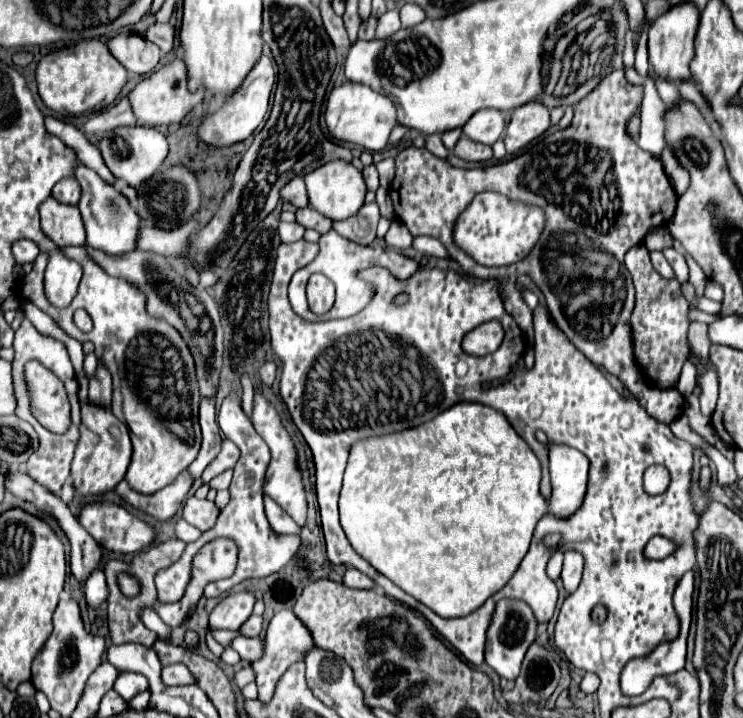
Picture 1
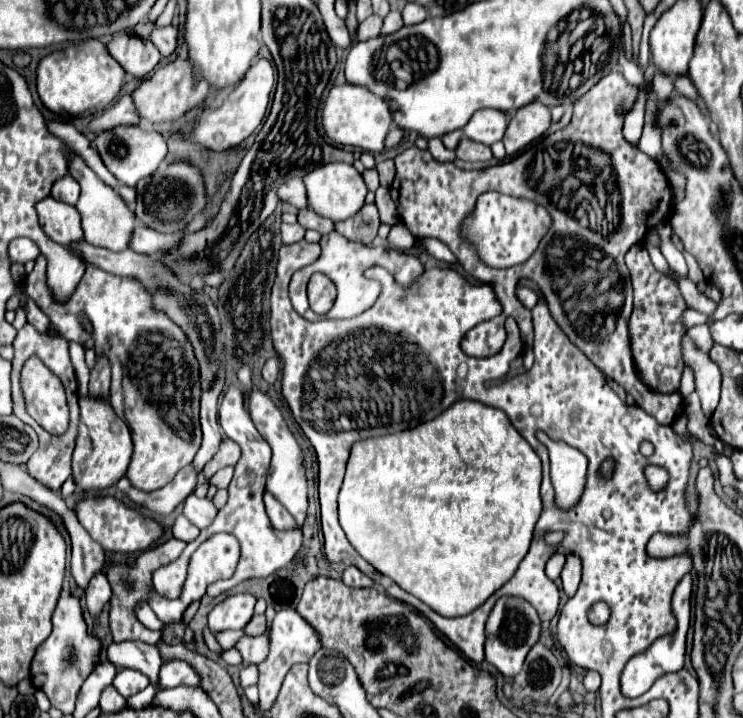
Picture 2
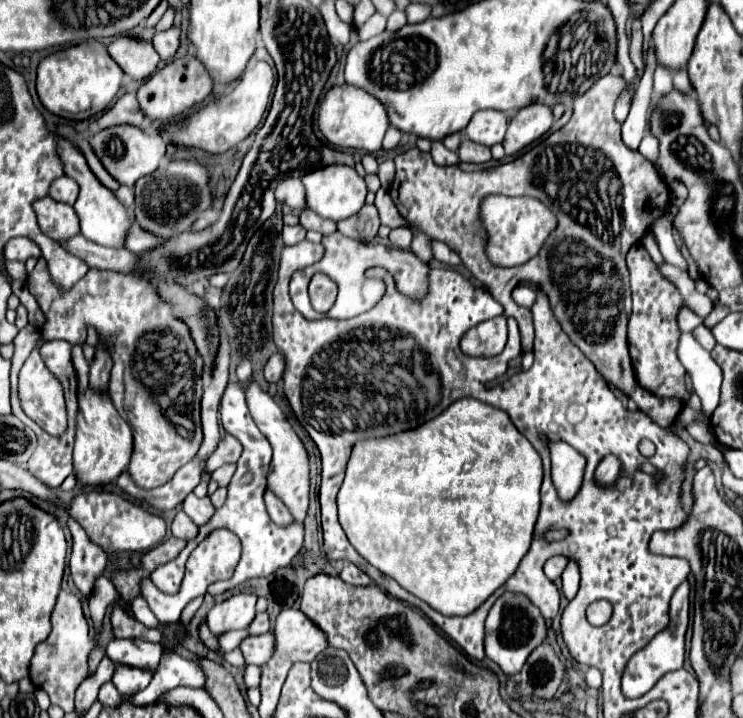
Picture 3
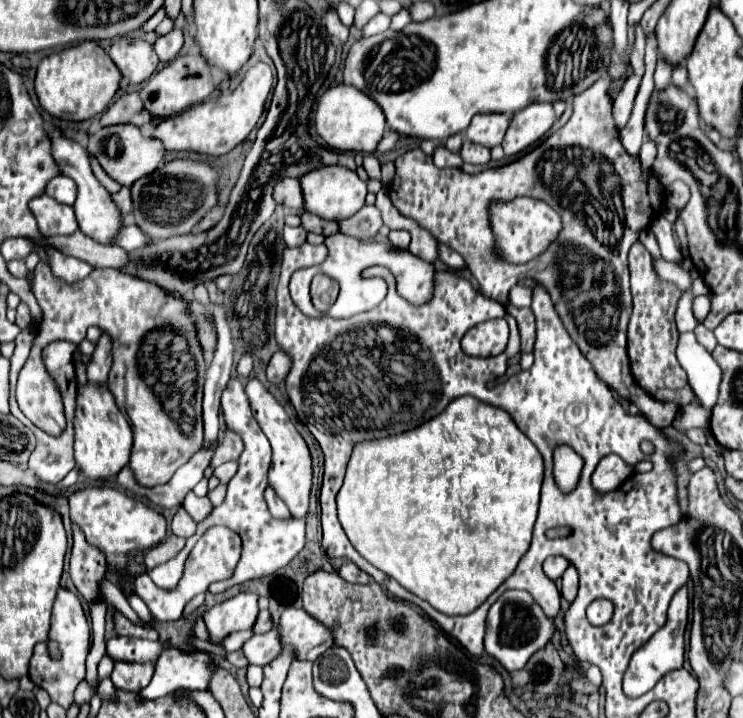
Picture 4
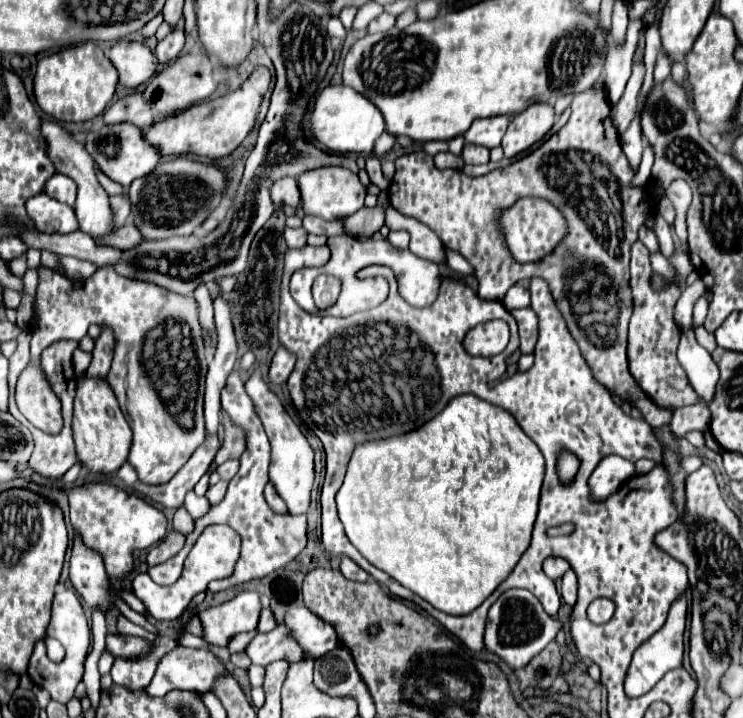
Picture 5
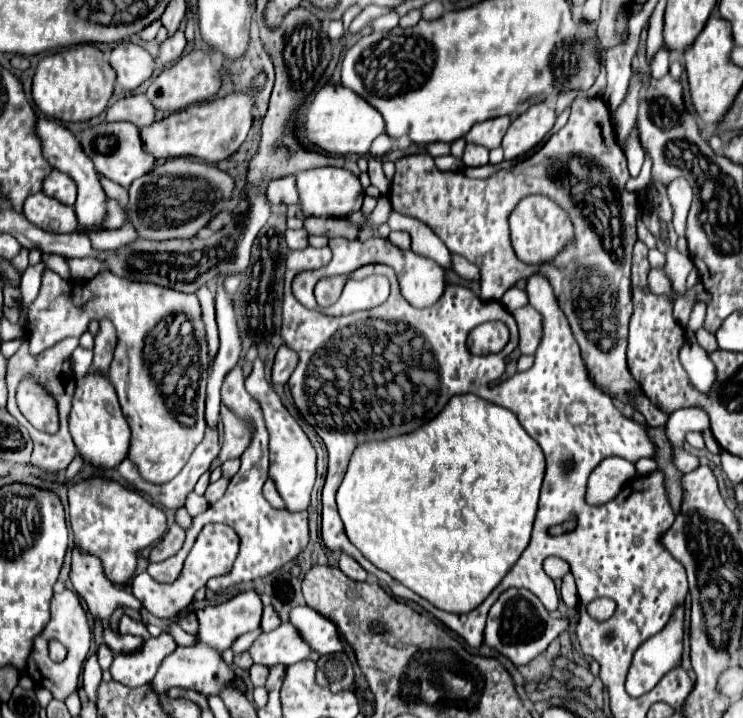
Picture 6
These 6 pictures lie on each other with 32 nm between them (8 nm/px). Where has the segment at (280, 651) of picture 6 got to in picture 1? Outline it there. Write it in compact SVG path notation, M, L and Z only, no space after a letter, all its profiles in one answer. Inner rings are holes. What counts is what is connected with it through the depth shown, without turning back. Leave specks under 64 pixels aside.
M238 636L232 642L232 648L242 656L242 660L248 660L250 664L260 660L264 654L264 638L248 638L248 636Z

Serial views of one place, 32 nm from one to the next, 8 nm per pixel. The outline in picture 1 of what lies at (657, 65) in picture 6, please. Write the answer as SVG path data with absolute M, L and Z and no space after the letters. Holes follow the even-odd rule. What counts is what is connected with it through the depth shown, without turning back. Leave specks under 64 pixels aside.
M656 78L656 90L658 90L658 96L662 98L662 102L668 106L668 108L674 108L680 100L680 94L678 94L678 88L676 84L672 84L670 80L662 80L662 78Z

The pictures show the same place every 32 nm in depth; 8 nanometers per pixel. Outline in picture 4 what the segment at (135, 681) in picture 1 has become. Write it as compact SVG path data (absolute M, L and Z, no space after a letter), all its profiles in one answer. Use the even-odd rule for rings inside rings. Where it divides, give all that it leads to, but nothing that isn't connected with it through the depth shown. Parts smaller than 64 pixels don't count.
M116 662L112 670L112 682L116 688L126 692L140 692L150 684L154 674L154 662L132 664L132 662Z

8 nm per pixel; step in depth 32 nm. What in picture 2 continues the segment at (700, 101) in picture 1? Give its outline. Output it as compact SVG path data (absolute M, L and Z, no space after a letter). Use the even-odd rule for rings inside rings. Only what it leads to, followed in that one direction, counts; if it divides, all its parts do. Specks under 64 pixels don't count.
M682 74L680 78L676 76L676 78L674 78L674 86L676 86L676 90L678 90L682 96L686 94L686 96L690 96L692 100L696 100L696 102L698 102L698 94L696 94L696 88L692 86L692 82L690 82L690 78L688 78L686 74Z

